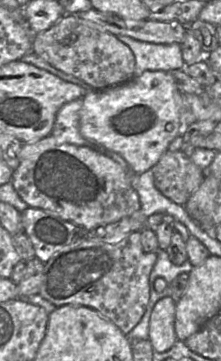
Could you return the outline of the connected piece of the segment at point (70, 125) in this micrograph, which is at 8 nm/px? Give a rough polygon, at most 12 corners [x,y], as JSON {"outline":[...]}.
{"outline":[[82,99],[64,104],[51,135],[58,144],[88,146],[108,155],[128,172],[116,152],[85,139],[80,133]]}

